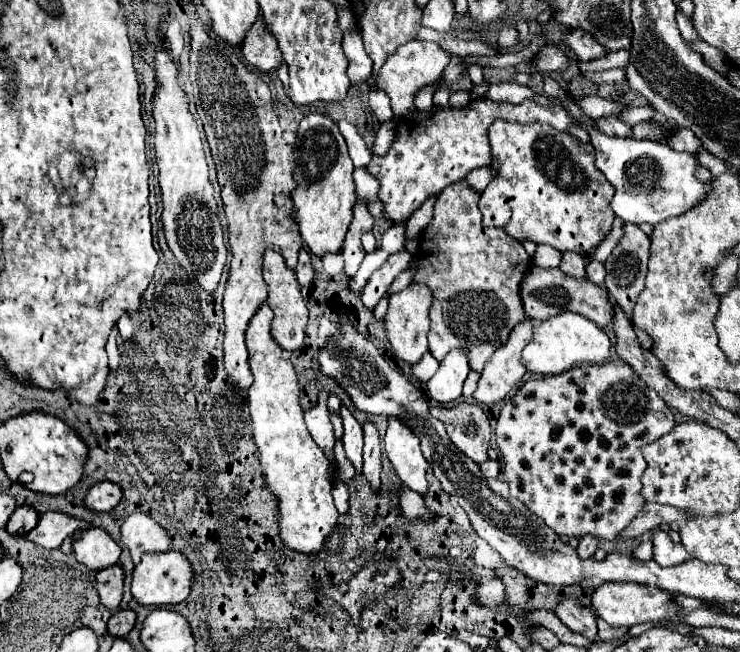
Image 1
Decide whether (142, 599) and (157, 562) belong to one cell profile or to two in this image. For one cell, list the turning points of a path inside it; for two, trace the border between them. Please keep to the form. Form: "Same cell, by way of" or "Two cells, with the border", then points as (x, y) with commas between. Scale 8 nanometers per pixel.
Same cell, by way of (154, 582)

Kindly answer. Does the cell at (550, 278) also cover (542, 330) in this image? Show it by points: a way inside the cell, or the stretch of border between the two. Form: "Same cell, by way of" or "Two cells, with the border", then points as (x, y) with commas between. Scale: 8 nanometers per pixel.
Two cells, with the border (532, 322), (544, 321), (553, 315), (572, 311), (590, 319), (600, 328), (607, 329)

